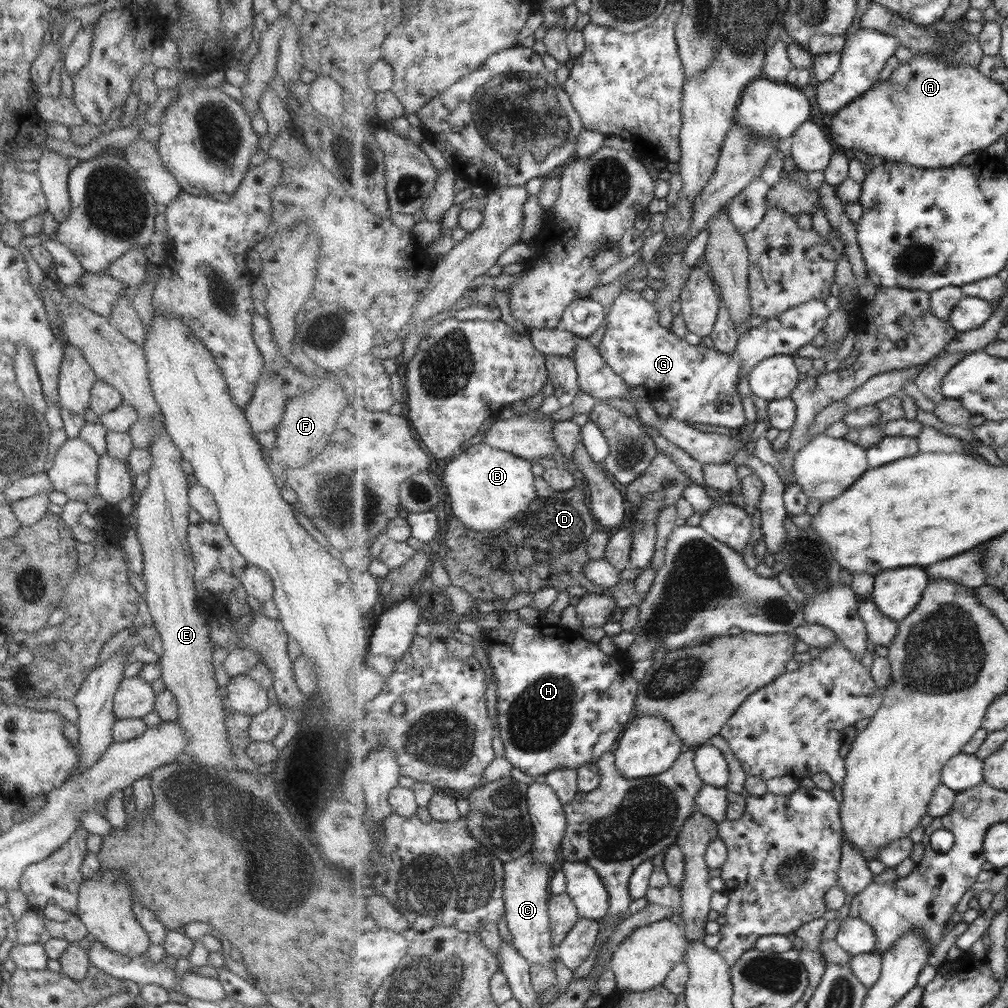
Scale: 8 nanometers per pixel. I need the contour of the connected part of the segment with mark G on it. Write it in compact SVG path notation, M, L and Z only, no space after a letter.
M641 291L621 292L613 302L608 312L606 332L598 346L605 362L623 377L629 386L644 386L647 390L660 391L667 403L671 406L670 416L679 422L687 424L709 424L709 426L721 426L725 428L739 428L747 422L745 408L743 408L743 396L739 394L739 374L753 371L759 362L769 357L780 354L795 355L799 348L805 344L811 344L813 338L819 332L825 330L827 321L831 316L824 300L813 300L801 304L779 314L778 317L766 320L763 326L753 325L746 334L738 338L735 350L731 354L718 352L714 347L707 348L702 344L689 344L684 337L673 334L671 329L663 328L659 324L659 311L655 302L648 302L641 296Z

